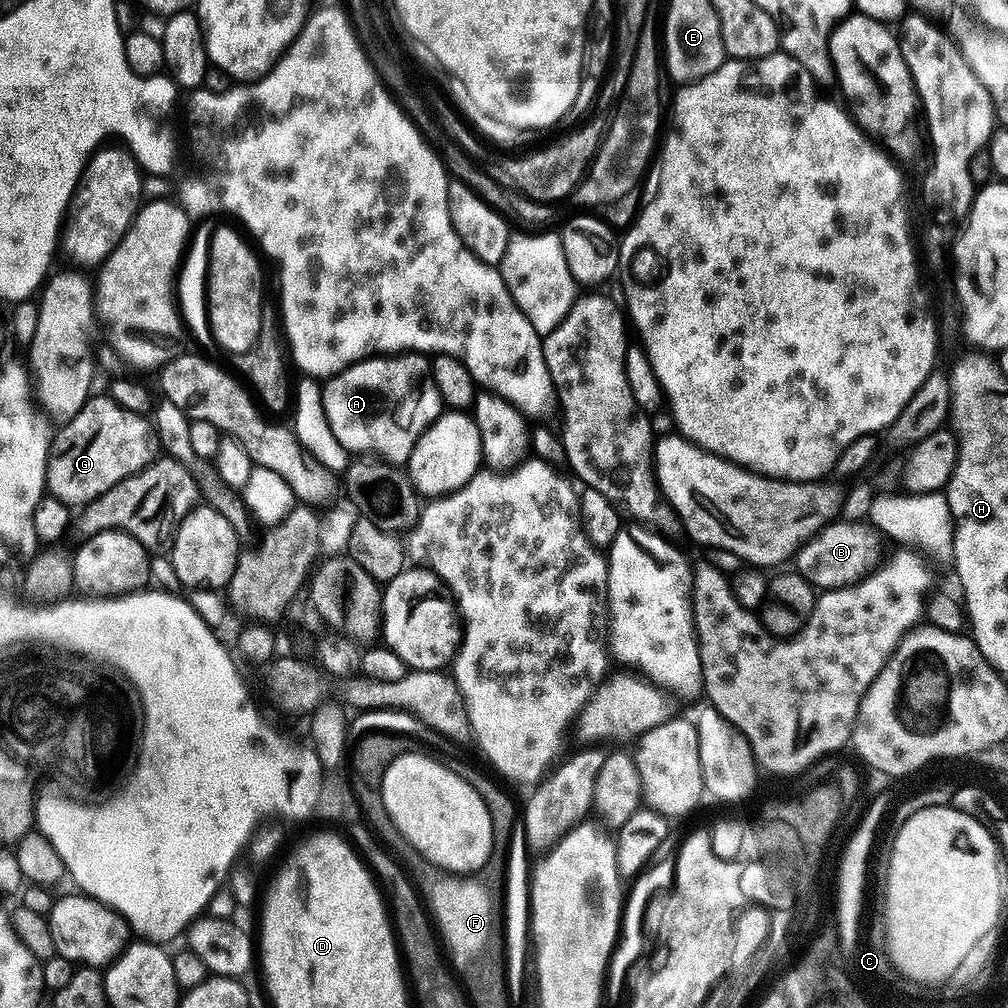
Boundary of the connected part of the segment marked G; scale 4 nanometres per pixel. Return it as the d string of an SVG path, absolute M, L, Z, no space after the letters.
M93 394L52 437L52 451L48 453L47 495L69 506L83 506L94 502L106 490L118 486L126 478L138 474L157 459L160 440L148 416L122 410L111 395Z

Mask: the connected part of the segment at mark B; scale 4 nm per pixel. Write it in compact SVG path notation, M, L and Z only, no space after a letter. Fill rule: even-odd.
M833 522L826 525L820 532L814 533L797 550L794 568L817 590L845 588L851 584L857 584L863 576L868 575L877 564L881 563L880 543L882 543L882 537L871 523Z

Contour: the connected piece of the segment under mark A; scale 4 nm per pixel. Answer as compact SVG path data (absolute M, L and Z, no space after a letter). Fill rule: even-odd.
M418 352L377 354L359 360L322 384L322 406L334 438L350 454L371 454L386 464L407 465L422 433L445 407L427 355Z

